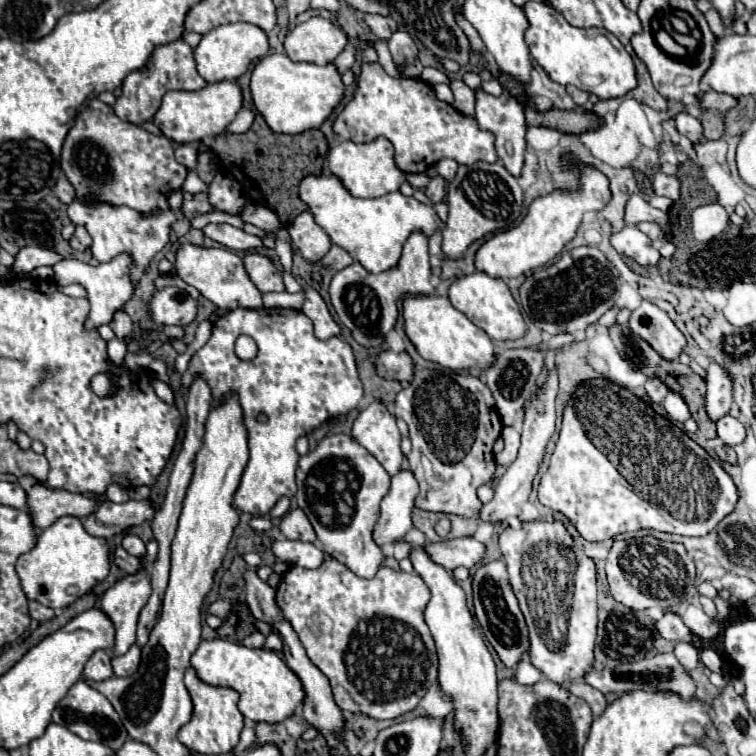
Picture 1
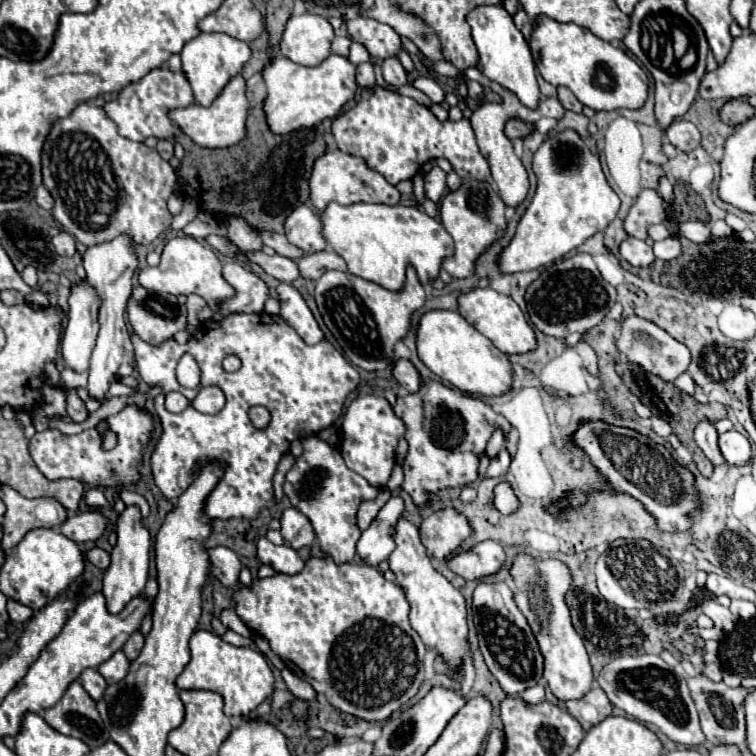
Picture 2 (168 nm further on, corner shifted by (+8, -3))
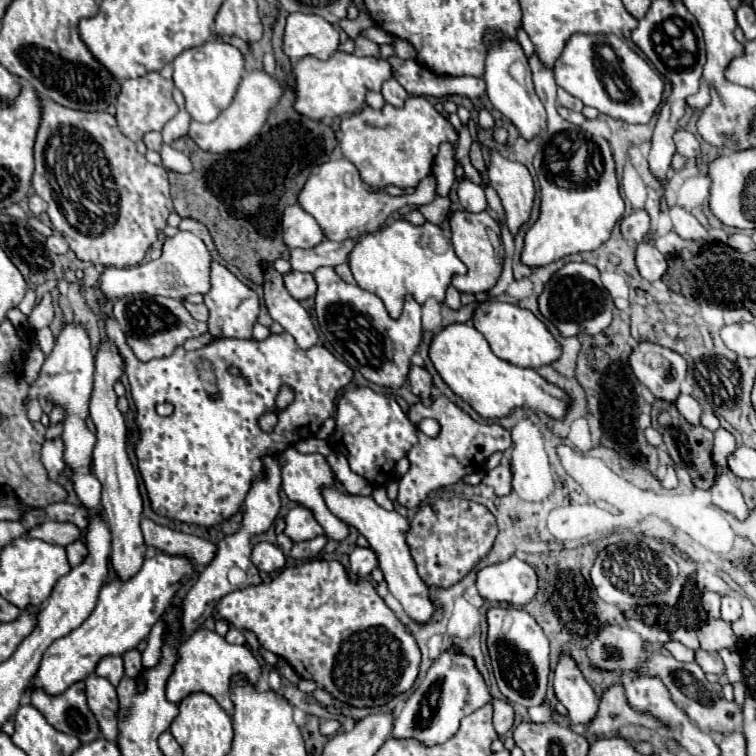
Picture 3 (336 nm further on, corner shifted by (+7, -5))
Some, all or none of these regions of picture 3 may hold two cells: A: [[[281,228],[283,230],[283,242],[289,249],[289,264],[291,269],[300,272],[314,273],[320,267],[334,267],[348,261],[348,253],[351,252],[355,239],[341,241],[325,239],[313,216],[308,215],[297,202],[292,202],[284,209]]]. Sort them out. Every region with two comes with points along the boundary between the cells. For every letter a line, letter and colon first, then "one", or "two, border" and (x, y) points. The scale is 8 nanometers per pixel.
A: two, border (325, 239), (312, 247), (291, 247), (289, 249)

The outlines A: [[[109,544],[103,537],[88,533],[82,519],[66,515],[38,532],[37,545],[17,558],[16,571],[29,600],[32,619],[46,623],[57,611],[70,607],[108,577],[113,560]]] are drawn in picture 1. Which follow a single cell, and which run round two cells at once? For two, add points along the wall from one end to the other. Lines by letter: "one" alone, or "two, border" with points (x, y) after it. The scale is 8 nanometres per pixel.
A: two, border (29, 600), (40, 602), (56, 611)

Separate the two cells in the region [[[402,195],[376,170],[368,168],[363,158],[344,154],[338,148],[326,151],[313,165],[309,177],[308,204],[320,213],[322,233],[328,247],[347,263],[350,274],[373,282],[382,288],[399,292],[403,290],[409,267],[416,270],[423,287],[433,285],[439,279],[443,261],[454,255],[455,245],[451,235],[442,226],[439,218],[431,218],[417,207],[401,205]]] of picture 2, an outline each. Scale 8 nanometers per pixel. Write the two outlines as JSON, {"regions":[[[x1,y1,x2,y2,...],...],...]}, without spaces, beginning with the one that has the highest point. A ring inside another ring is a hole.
{"regions":[[[338,148,326,151,313,165,309,177,308,204,315,208,316,213,323,213,329,203,337,201,340,205,356,203,386,204,396,206,402,199,395,185,391,185,376,170,368,168,363,158,344,154]],[[335,201,320,213,320,218,328,247,345,260,348,272,393,292,403,290,409,267,416,270,423,287,433,285,443,261,455,252,453,238,440,219,431,218,417,207,365,202,340,205]]]}

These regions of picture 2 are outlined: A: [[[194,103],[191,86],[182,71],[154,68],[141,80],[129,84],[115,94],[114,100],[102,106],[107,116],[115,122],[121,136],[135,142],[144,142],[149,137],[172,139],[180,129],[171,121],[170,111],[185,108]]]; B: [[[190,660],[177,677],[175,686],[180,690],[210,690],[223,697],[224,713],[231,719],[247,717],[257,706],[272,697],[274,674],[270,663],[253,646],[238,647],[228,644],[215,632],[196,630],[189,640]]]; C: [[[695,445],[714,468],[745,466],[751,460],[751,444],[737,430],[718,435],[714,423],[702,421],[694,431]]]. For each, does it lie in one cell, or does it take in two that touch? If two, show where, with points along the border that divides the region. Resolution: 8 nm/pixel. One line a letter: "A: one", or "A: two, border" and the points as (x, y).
A: one
B: one
C: two, border (718, 435), (717, 445), (720, 454), (728, 464)

